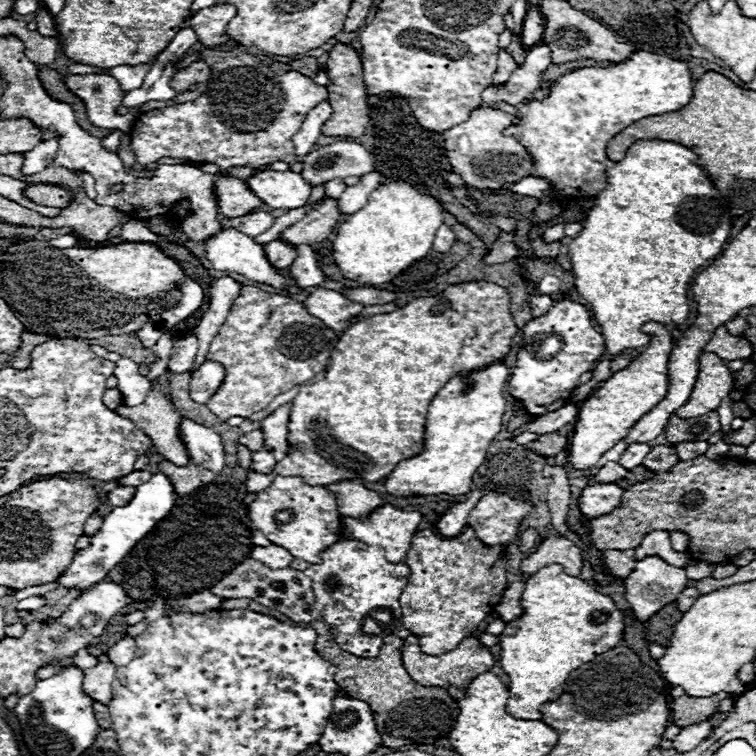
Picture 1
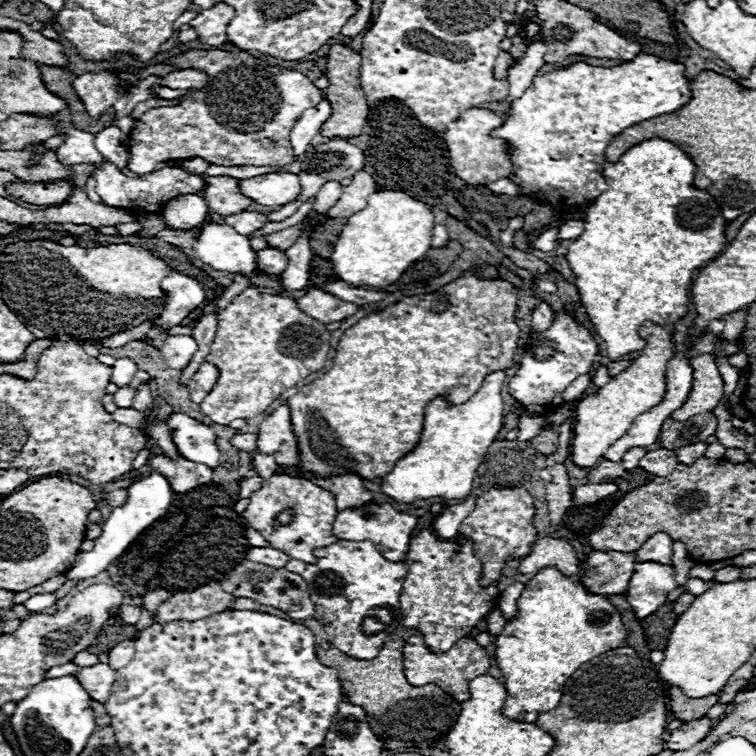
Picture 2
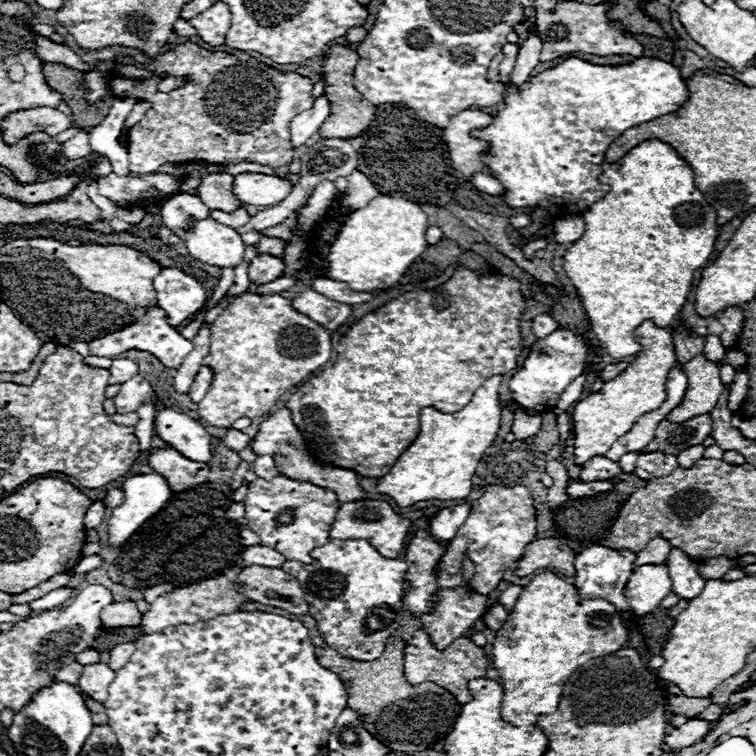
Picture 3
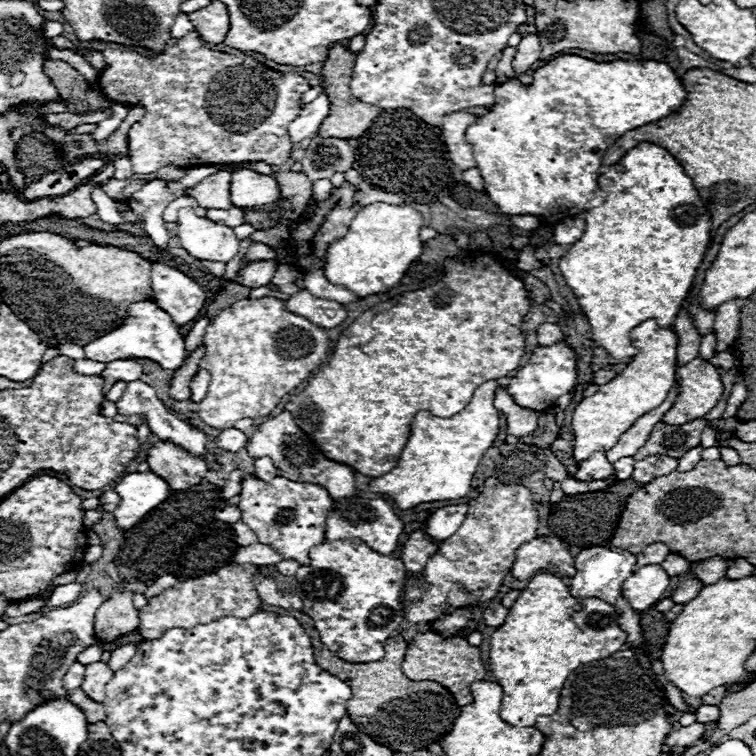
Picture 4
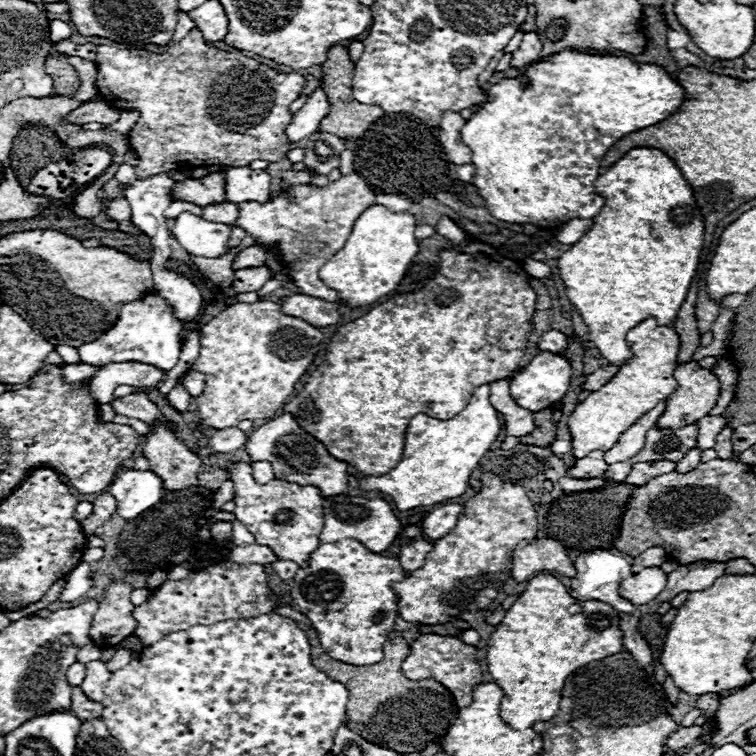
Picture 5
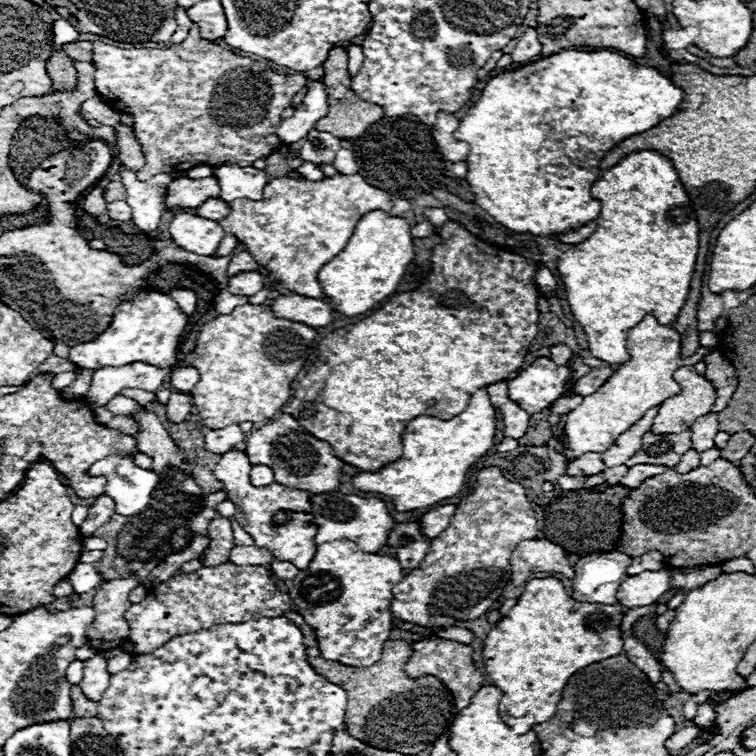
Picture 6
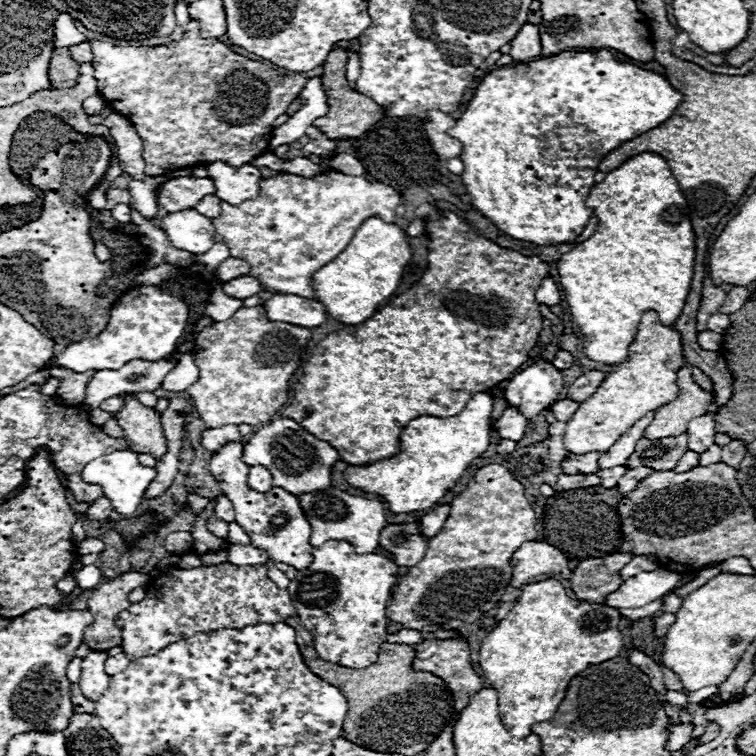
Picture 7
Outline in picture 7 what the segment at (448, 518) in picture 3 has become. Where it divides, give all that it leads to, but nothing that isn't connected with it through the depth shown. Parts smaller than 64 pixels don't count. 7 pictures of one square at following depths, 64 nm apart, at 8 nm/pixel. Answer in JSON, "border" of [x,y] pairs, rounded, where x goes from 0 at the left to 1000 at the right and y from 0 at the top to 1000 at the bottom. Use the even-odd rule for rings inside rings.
{"border":[[[593,667],[577,669],[574,675],[569,675],[563,683],[556,685],[556,704],[558,704],[561,709],[566,709],[566,712],[577,709],[577,706],[582,704],[582,698],[587,696],[590,685],[593,685],[593,677],[595,677]]]}

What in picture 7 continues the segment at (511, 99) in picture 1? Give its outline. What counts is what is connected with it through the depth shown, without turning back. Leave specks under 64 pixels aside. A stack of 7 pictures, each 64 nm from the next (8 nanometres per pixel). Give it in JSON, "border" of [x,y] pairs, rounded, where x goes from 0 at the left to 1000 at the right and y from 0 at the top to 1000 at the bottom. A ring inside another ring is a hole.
{"border":[[[690,32],[680,53],[675,56],[675,74],[680,82],[701,82],[706,77],[714,77],[717,71],[717,53],[714,53],[714,40],[709,32]]]}

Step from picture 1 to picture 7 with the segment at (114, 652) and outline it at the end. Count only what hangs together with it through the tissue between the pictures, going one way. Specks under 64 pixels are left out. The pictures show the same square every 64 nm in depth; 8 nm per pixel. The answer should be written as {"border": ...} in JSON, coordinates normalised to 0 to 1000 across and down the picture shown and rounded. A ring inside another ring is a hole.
{"border":[[[153,865],[153,868],[143,868],[140,878],[138,878],[138,889],[143,889],[146,894],[164,889],[164,884],[169,884],[172,873],[164,865]]]}

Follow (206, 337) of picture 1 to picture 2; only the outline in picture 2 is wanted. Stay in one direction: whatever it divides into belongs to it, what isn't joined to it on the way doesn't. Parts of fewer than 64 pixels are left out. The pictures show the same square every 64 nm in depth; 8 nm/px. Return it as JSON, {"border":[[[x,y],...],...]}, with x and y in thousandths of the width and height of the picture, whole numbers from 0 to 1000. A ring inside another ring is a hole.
{"border":[[[278,415],[278,418],[272,418],[272,421],[267,421],[267,423],[259,429],[257,439],[254,439],[254,447],[257,447],[259,455],[262,455],[262,463],[257,466],[254,476],[249,479],[249,487],[241,489],[238,508],[249,511],[249,505],[254,503],[254,497],[262,492],[265,481],[270,479],[270,474],[272,474],[275,466],[278,466],[278,455],[280,455],[280,450],[283,450],[283,444],[286,444],[286,415]]]}

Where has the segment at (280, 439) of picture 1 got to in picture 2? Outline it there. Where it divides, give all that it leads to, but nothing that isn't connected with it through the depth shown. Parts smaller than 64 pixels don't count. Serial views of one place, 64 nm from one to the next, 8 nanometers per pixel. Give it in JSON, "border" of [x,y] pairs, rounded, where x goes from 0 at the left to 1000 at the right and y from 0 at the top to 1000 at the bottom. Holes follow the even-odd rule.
{"border":[[[365,540],[341,566],[341,595],[365,606],[368,616],[394,619],[394,582],[384,558],[384,540]]]}

